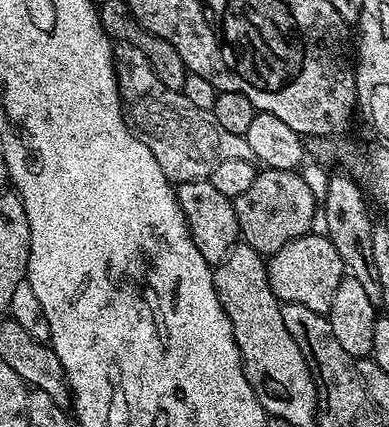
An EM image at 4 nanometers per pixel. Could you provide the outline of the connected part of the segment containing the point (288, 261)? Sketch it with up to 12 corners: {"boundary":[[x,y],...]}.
{"boundary":[[325,234],[269,257],[279,301],[329,313],[344,265]]}

